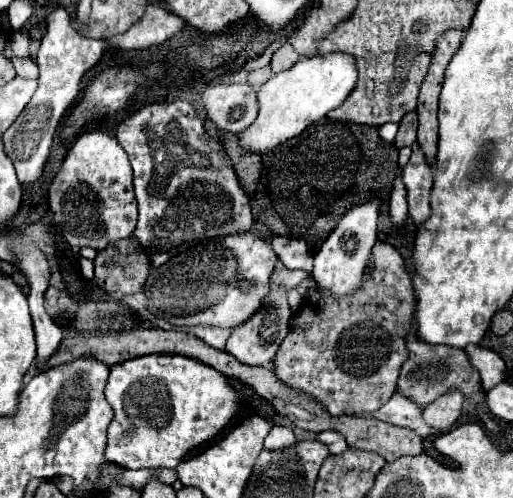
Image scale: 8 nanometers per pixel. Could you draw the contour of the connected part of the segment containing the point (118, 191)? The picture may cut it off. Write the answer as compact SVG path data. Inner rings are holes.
M100 130L82 134L50 184L48 204L54 222L70 246L104 250L110 242L128 238L136 228L138 208L132 186L132 166L118 140Z

